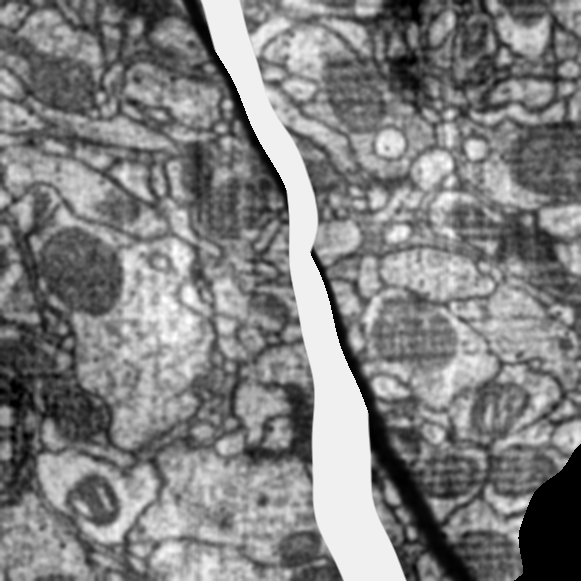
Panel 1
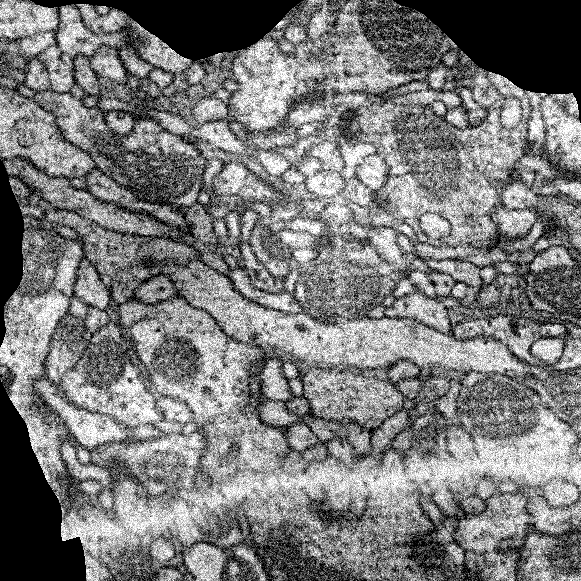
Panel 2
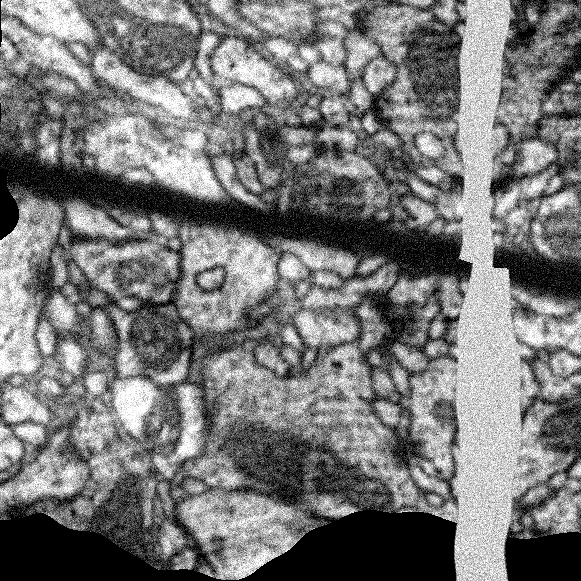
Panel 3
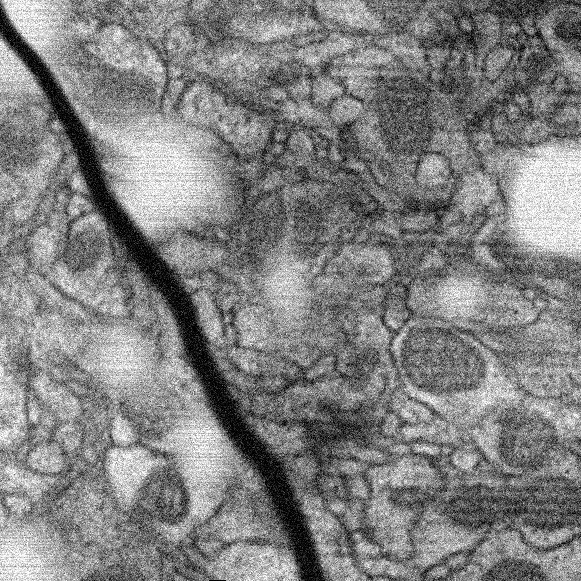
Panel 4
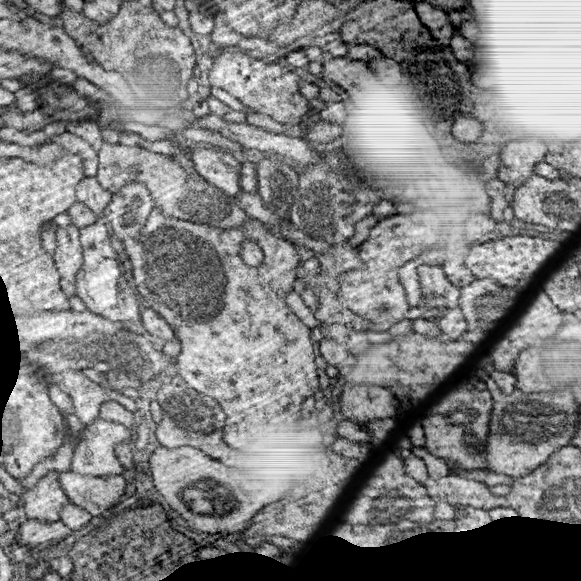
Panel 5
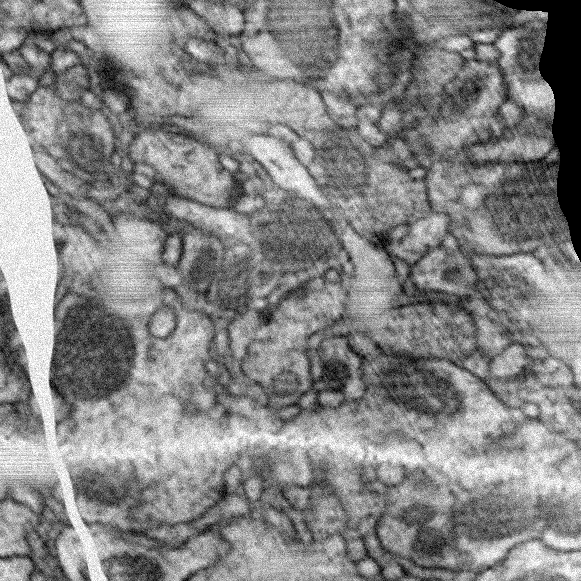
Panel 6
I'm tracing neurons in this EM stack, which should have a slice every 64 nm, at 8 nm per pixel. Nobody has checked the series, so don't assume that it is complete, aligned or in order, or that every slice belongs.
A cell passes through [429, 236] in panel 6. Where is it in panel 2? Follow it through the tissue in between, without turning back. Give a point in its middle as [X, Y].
[512, 224]

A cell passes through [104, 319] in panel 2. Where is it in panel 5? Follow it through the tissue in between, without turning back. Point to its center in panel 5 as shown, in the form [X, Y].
[81, 218]

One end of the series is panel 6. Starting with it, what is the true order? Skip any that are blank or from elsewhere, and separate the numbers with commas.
6, 5, 1, 4, 3, 2

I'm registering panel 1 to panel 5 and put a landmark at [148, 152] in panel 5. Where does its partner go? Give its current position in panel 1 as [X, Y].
[53, 158]

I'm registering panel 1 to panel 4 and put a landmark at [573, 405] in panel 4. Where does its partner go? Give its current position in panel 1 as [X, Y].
[546, 368]

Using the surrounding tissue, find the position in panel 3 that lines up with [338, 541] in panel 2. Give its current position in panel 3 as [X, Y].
[279, 387]

